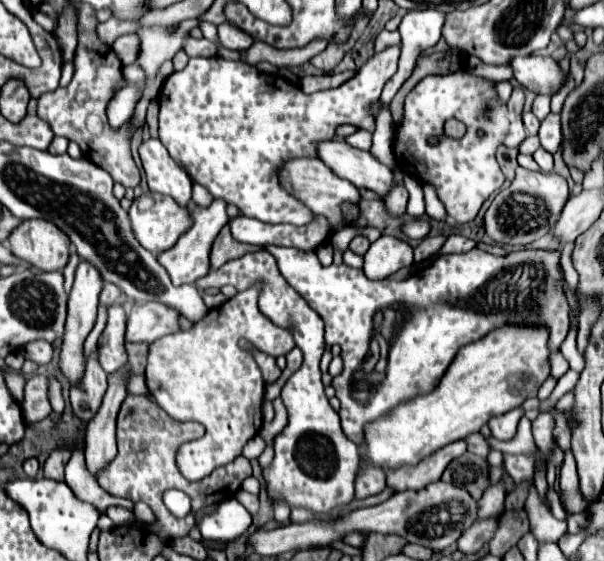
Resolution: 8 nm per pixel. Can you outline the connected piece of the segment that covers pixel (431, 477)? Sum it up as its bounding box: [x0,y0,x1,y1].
[386,440,466,492]

